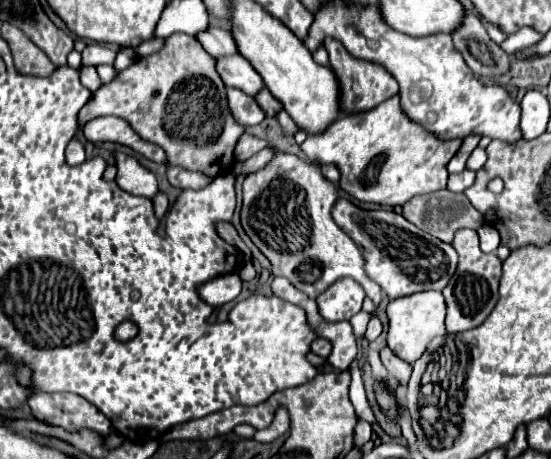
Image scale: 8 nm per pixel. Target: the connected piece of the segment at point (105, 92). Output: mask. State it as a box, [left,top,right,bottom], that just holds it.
[78,33,244,179]

